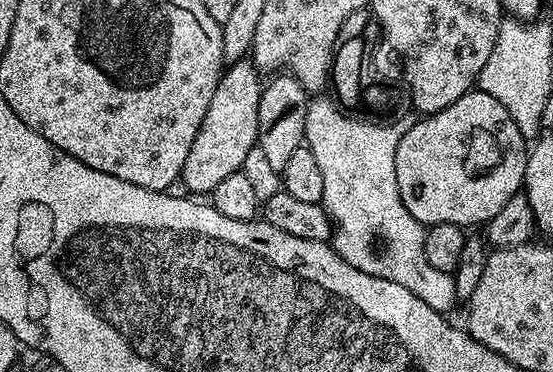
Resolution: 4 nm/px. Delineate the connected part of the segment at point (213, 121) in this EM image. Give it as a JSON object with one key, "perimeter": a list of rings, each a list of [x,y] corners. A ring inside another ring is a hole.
{"perimeter":[[[248,59],[238,64],[230,64],[222,71],[219,86],[215,86],[215,94],[211,94],[211,106],[199,126],[199,134],[195,134],[195,142],[191,142],[191,150],[187,153],[187,162],[183,162],[180,183],[186,184],[193,192],[211,194],[223,178],[241,170],[247,154],[257,147],[257,131],[259,130],[259,98],[263,87],[262,73]]]}

